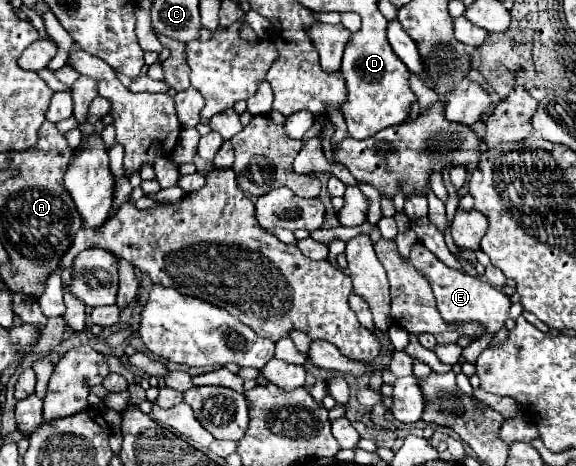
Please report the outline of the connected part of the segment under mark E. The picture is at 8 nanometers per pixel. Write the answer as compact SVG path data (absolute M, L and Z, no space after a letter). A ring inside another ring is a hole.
M415 242L411 246L411 256L409 256L411 264L427 278L427 282L433 288L435 300L437 300L437 310L441 312L441 318L447 324L465 324L465 322L477 322L483 326L483 336L487 334L497 334L503 326L505 320L509 316L509 296L505 296L499 288L493 288L487 280L465 274L457 268L449 268L445 266L435 254L431 254L421 242Z

